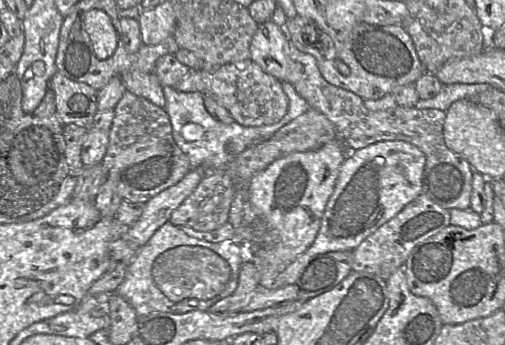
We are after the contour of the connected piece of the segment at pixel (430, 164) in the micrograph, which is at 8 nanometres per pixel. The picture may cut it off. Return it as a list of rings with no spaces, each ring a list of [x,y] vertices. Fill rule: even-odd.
[[[290,42],[289,56],[292,60],[303,65],[304,73],[300,80],[292,84],[296,92],[304,98],[310,108],[324,114],[335,126],[338,139],[342,139],[348,152],[366,148],[376,142],[404,141],[418,147],[426,157],[423,174],[423,193],[445,209],[465,210],[470,207],[472,194],[472,179],[474,171],[470,163],[461,155],[450,150],[444,140],[444,122],[446,112],[439,109],[417,109],[396,105],[394,108],[383,111],[371,111],[364,106],[364,100],[355,93],[328,83],[321,75],[316,59],[307,53],[301,52]]]

